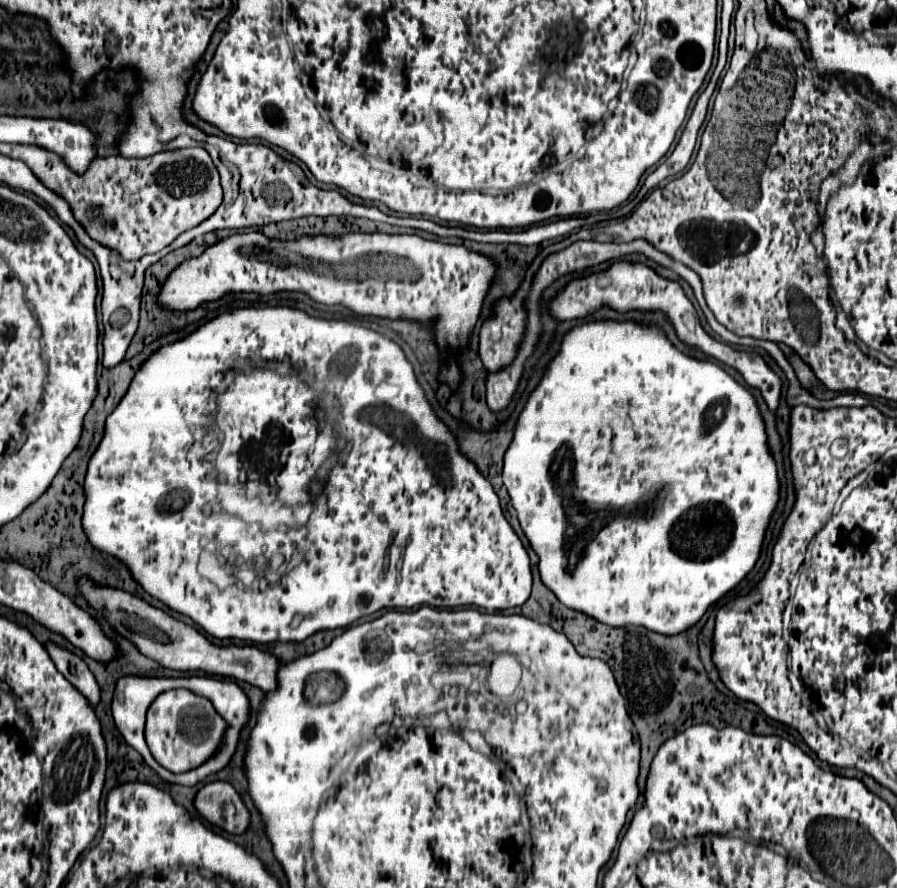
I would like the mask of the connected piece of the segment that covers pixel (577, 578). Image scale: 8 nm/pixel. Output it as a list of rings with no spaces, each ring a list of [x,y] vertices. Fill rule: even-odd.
[[[592,320],[574,326],[564,334],[558,354],[546,364],[538,386],[528,396],[516,420],[512,444],[504,454],[502,480],[512,498],[520,526],[532,550],[540,558],[540,578],[564,606],[612,628],[644,626],[664,636],[678,636],[696,626],[716,600],[720,600],[748,576],[760,558],[768,524],[780,502],[778,468],[768,446],[764,418],[752,390],[738,384],[716,362],[700,360],[678,350],[660,326],[642,324],[636,320]],[[568,482],[574,482],[572,494],[576,492],[578,498],[568,496],[564,502],[560,488]],[[660,482],[666,482],[666,488],[650,498],[650,488],[656,488]]]

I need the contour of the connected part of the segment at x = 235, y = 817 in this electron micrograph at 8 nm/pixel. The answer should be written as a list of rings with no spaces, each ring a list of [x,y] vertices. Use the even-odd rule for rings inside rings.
[[[214,780],[204,784],[194,796],[194,808],[210,824],[230,834],[242,834],[248,828],[250,814],[238,792],[228,782]]]

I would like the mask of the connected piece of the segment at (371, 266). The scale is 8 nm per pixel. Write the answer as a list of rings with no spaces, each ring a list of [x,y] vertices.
[[[262,232],[238,234],[230,236],[210,248],[204,250],[198,258],[190,258],[182,266],[178,266],[170,278],[164,282],[160,292],[160,304],[178,312],[194,310],[200,302],[210,302],[226,292],[258,292],[272,294],[280,290],[296,290],[306,292],[310,298],[322,304],[344,304],[352,312],[362,316],[384,316],[384,318],[414,318],[420,322],[436,320],[436,342],[442,352],[452,346],[454,350],[466,346],[468,336],[478,320],[480,306],[488,286],[496,274],[496,266],[490,258],[470,252],[464,246],[452,246],[442,242],[422,240],[420,236],[410,234],[346,234],[338,238],[330,236],[302,236],[294,242],[268,240]]]

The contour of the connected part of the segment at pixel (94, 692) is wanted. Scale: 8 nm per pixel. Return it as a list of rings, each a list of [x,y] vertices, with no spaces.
[[[46,642],[46,650],[48,650],[50,658],[54,660],[56,668],[60,670],[60,674],[72,686],[76,686],[82,694],[86,694],[86,698],[90,700],[92,706],[96,706],[100,700],[100,688],[98,688],[92,672],[88,670],[86,662],[80,656],[76,656],[74,652],[58,646],[56,642]]]

